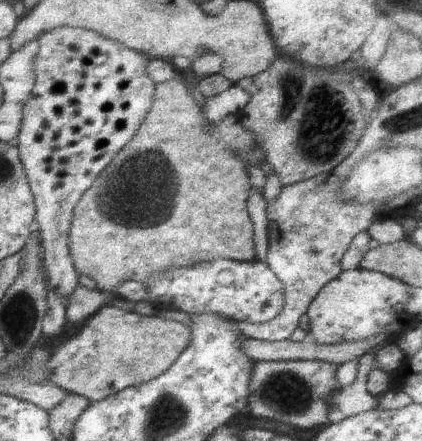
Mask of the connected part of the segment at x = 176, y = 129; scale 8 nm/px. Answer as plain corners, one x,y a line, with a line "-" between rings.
183,74
159,83
154,87
152,107
136,136
80,198
81,212
93,208
109,218
79,220
73,213
69,232
72,261
80,275
95,280
97,289
120,297
117,286
129,278
145,284
173,266
190,268
213,259
257,258
253,223
247,213
247,168
260,167
266,152
254,132
242,125
240,117
227,115
212,123
201,110
186,88

